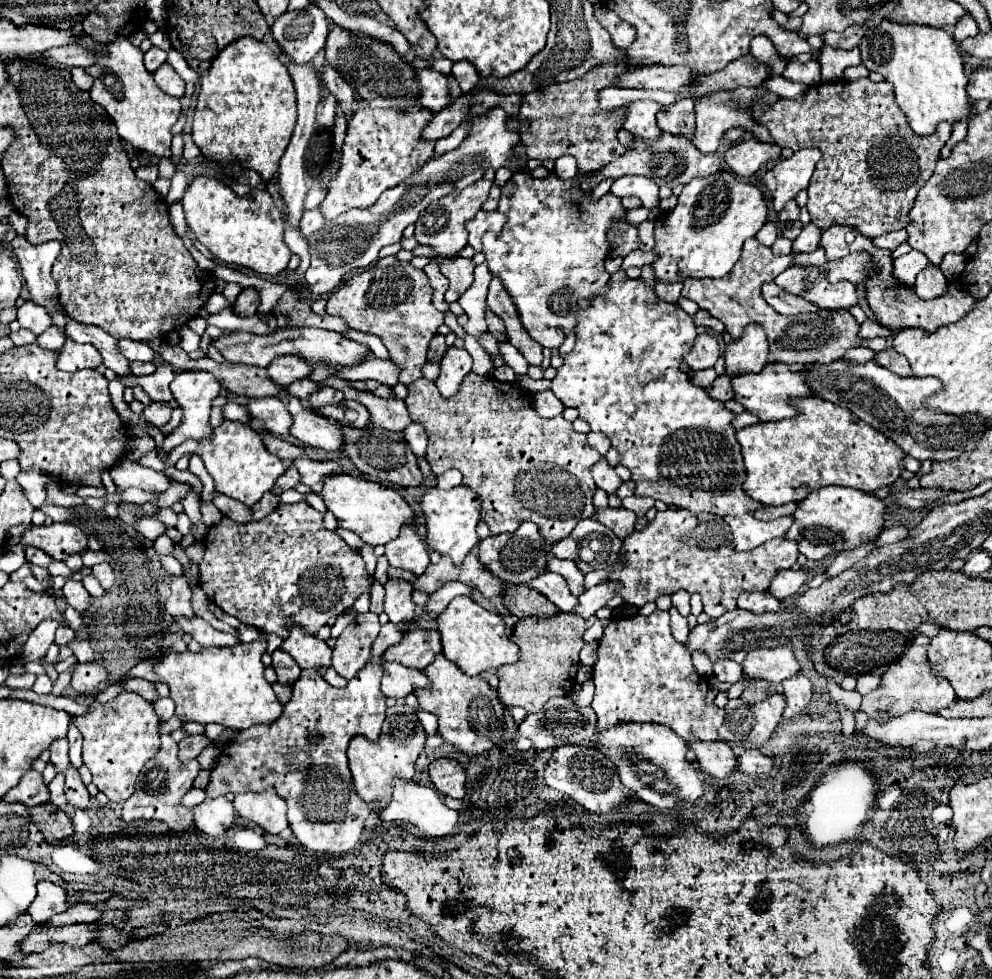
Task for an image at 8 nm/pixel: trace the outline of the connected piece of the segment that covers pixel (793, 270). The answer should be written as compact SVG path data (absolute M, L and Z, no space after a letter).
M788 267L774 279L774 283L822 309L846 309L858 301L854 283L828 283L824 273L816 267Z

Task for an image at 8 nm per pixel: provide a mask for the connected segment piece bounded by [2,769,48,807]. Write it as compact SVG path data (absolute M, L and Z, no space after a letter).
M36 769L26 771L26 775L22 775L20 783L14 789L10 789L2 797L2 801L10 801L10 803L20 801L20 803L24 803L28 807L46 803L48 801L48 785L44 783L42 773L38 773Z

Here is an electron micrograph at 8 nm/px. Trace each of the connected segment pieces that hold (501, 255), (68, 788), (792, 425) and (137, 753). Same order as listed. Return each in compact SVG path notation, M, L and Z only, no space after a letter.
M528 171L514 173L514 177L502 187L502 197L498 203L498 211L508 217L506 227L498 235L486 235L482 239L482 251L488 259L488 267L508 289L520 313L522 325L534 341L550 349L560 347L566 333L576 327L580 313L578 301L604 295L610 289L610 273L604 269L604 261L610 253L608 233L626 217L620 197L606 193L600 199L594 199L592 191L582 191L584 177L588 177L584 171L578 171L572 179L560 179L554 171L544 179L534 179Z
M68 765L66 769L66 785L64 785L64 793L66 793L66 799L72 807L78 807L78 809L86 809L90 805L90 795L88 795L88 789L86 785L82 783L82 777L78 773L78 769L74 765Z
M794 397L790 399L790 403L798 411L796 417L756 423L736 433L746 467L746 481L742 487L754 501L760 501L764 505L784 505L788 501L802 501L808 493L826 485L852 487L872 493L874 489L886 487L900 477L900 471L904 469L904 451L894 441L886 439L886 435L882 435L878 429L862 423L862 419L858 419L852 411L846 411L846 407L838 407L818 397Z
M122 691L114 701L90 703L90 711L84 717L76 717L76 725L84 737L82 759L92 771L92 783L110 799L126 801L134 793L134 783L148 759L152 759L160 747L160 721L154 715L152 703L136 693Z

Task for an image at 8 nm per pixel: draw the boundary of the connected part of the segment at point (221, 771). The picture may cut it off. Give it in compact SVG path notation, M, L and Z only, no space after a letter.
M392 623L382 625L380 635L372 645L368 665L342 689L332 687L316 669L304 669L292 685L292 699L284 705L276 723L260 723L258 727L238 731L236 739L224 745L220 759L212 769L206 793L210 797L226 793L258 793L272 785L288 803L290 827L306 849L328 855L354 853L362 841L346 845L346 827L336 821L346 813L346 779L352 779L350 769L346 769L346 747L354 735L378 740L386 717L386 697L380 691L380 655L390 645L400 643L400 639L398 627Z

